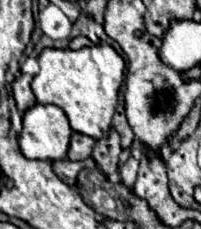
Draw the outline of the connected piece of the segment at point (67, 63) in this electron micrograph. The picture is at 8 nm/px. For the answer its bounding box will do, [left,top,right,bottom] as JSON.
[31,46,123,140]

